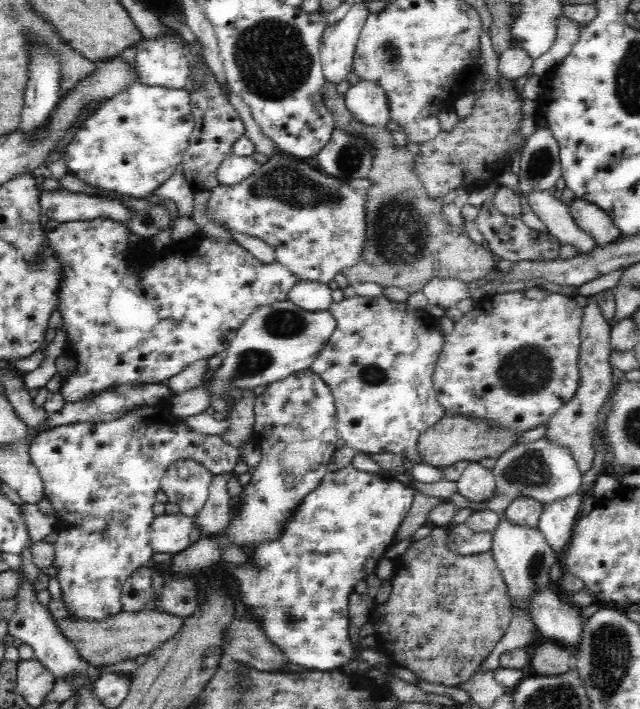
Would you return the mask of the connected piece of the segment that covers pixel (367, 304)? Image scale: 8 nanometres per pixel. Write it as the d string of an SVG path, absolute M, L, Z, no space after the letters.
M352 296L352 298L343 299L341 302L332 302L327 310L336 319L336 328L332 332L328 342L324 345L324 349L316 358L316 361L309 367L315 372L320 379L331 389L332 396L335 397L335 409L337 420L337 431L339 438L345 442L350 448L360 453L382 454L382 452L394 452L394 454L405 454L406 458L414 464L420 463L422 457L419 456L418 440L419 436L436 424L444 416L444 409L440 407L440 403L436 398L435 388L432 386L433 368L439 360L440 352L444 344L444 335L439 331L439 317L434 317L425 309L412 308L408 303L392 303L387 297L360 297Z

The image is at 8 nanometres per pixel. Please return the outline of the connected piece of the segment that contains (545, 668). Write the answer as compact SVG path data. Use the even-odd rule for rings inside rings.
M545 641L536 646L530 656L535 674L562 674L573 665L574 652L570 649Z

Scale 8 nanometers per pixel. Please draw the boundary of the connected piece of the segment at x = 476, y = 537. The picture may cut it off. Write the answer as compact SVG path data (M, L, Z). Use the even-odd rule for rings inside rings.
M465 522L451 525L447 538L448 548L460 556L482 554L493 545L493 533L474 532Z

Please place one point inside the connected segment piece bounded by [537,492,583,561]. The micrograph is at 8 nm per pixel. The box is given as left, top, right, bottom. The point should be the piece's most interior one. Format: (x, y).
(557, 520)

